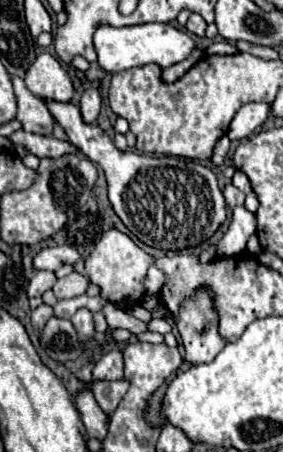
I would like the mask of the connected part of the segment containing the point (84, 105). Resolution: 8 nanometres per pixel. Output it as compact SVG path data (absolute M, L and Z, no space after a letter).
M87 88L81 96L81 114L83 114L83 120L87 124L93 124L95 118L99 116L99 110L101 110L101 96L97 92L97 88Z

